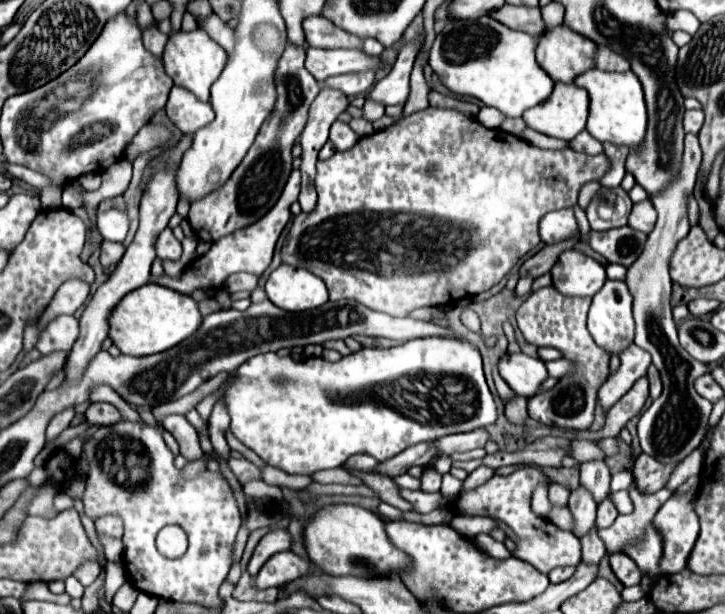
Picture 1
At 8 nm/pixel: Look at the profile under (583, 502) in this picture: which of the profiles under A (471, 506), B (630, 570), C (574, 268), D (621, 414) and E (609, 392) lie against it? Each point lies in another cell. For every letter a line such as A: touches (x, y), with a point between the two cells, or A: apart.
A: touches (574, 534)
B: apart
C: apart
D: apart
E: apart

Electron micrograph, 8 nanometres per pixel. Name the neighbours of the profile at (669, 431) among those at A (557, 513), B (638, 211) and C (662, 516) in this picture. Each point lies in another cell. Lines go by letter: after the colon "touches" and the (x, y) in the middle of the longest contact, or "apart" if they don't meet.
A: apart
B: touches (656, 213)
C: apart

